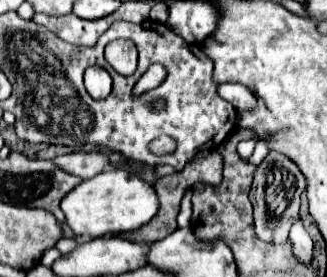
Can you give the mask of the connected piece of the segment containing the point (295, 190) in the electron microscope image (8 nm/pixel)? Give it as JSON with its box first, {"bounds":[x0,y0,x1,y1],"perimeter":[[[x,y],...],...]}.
{"bounds":[251,151,307,243],"perimeter":[[[271,151],[269,159],[257,167],[255,173],[255,189],[251,195],[253,207],[255,207],[255,233],[263,241],[275,241],[283,243],[289,235],[289,229],[293,221],[299,219],[299,197],[305,191],[307,181],[299,167],[285,155]]]}

